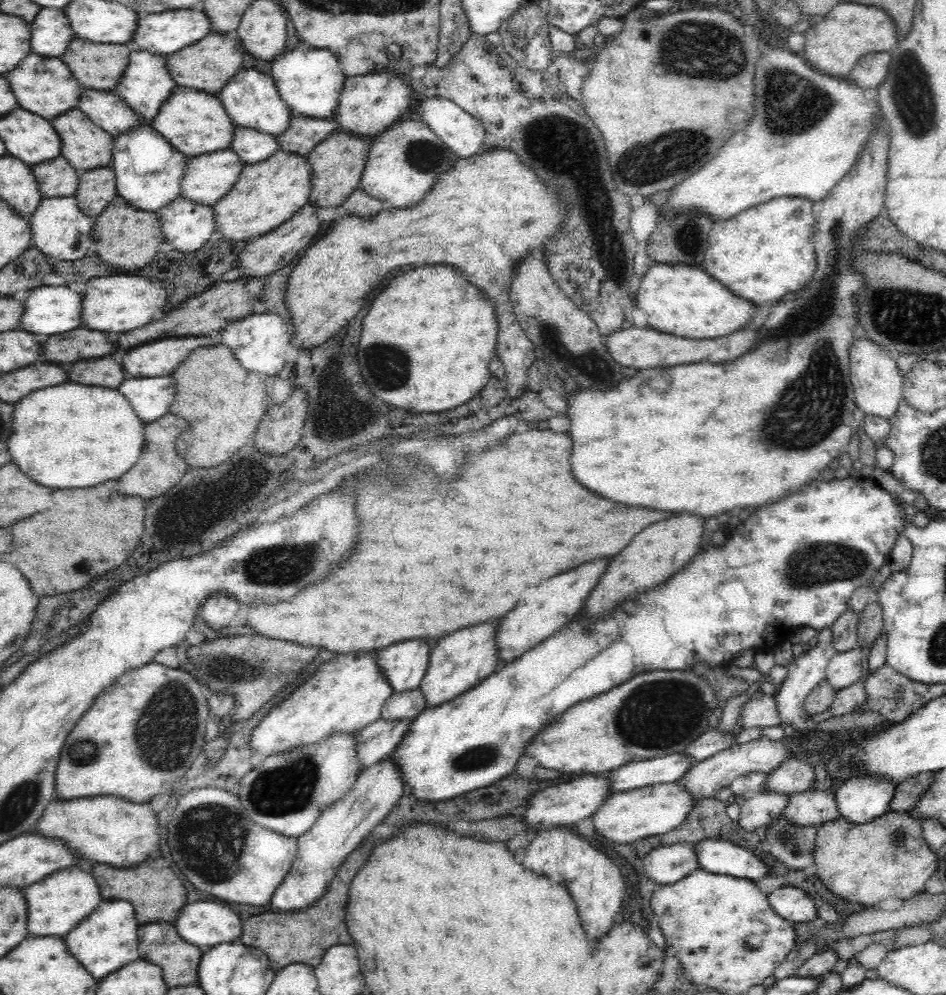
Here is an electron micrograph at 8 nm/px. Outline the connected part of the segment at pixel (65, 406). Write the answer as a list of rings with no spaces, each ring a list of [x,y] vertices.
[[[78,383],[62,384],[62,386],[52,386],[52,388],[46,388],[46,390],[36,390],[34,394],[28,394],[26,398],[22,398],[20,402],[16,403],[14,426],[12,426],[14,432],[8,440],[8,452],[14,460],[14,464],[18,464],[24,474],[28,474],[34,482],[38,482],[42,486],[60,488],[60,490],[62,488],[88,488],[88,486],[96,486],[96,484],[102,484],[102,482],[108,482],[108,480],[118,480],[132,466],[138,464],[138,459],[144,450],[146,425],[138,418],[130,401],[118,389],[106,388],[105,386],[82,386]]]

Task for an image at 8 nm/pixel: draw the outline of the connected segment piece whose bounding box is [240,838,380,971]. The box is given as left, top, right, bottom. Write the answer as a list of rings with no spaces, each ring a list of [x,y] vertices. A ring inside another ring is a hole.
[[[372,838],[372,840],[362,842],[362,846],[358,846],[356,850],[352,850],[342,860],[340,868],[334,872],[334,878],[328,884],[325,894],[306,909],[280,912],[280,914],[268,912],[266,916],[256,916],[252,920],[242,920],[241,918],[240,940],[248,946],[260,948],[270,958],[270,966],[275,971],[292,962],[300,962],[312,967],[318,966],[324,952],[330,946],[352,944],[352,938],[346,932],[346,924],[344,924],[344,910],[348,904],[348,896],[350,896],[350,884],[360,870],[360,866],[364,866],[364,862],[368,860],[368,854],[374,850],[376,844],[380,844],[380,840]],[[276,920],[280,920],[280,922],[276,922]]]

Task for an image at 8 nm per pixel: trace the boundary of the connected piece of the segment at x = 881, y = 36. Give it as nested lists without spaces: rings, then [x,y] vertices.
[[[838,4],[821,22],[811,25],[804,35],[804,50],[800,56],[810,68],[830,77],[845,78],[848,78],[860,58],[887,52],[899,41],[888,14],[874,6],[862,4]]]

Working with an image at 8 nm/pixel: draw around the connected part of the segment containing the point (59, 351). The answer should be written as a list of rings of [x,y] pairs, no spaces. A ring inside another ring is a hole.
[[[86,326],[49,336],[41,346],[42,360],[68,366],[76,360],[110,357],[112,350],[118,348],[114,348],[115,341],[108,336],[115,335],[88,329]]]

